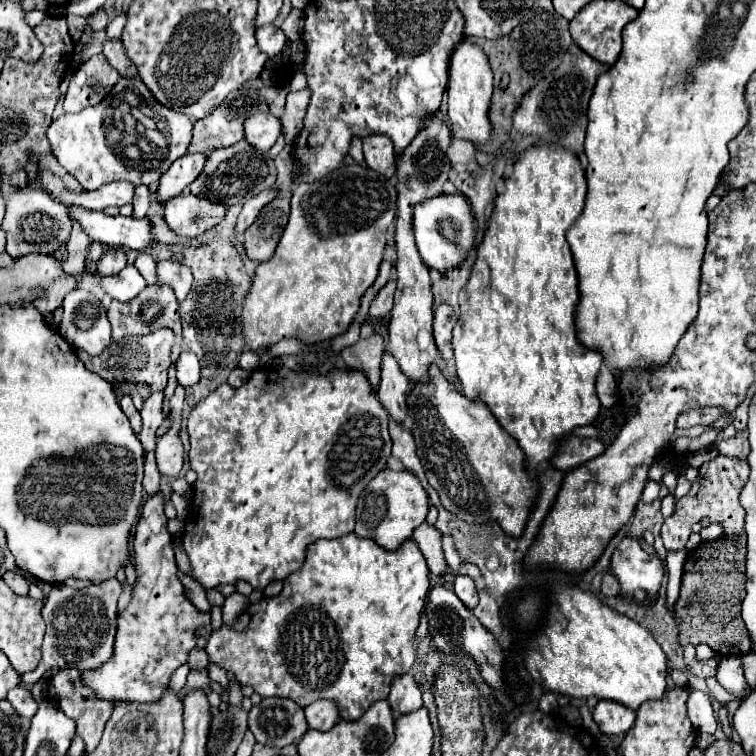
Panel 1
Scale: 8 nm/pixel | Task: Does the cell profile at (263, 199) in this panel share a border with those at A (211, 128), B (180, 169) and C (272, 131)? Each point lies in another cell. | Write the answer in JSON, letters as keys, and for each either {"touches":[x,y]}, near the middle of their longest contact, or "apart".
{"A":"apart","B":"apart","C":"apart"}

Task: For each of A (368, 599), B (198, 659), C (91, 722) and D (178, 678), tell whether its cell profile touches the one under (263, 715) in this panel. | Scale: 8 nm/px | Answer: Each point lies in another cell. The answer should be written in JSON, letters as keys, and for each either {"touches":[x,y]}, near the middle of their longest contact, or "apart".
{"A":{"touches":[286,697]},"B":"apart","C":"apart","D":"apart"}

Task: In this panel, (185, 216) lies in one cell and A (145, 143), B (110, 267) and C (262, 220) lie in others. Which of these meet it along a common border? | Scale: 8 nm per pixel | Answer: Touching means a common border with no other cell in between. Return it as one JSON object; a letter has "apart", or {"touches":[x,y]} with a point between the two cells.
{"A":"apart","B":"apart","C":"apart"}

